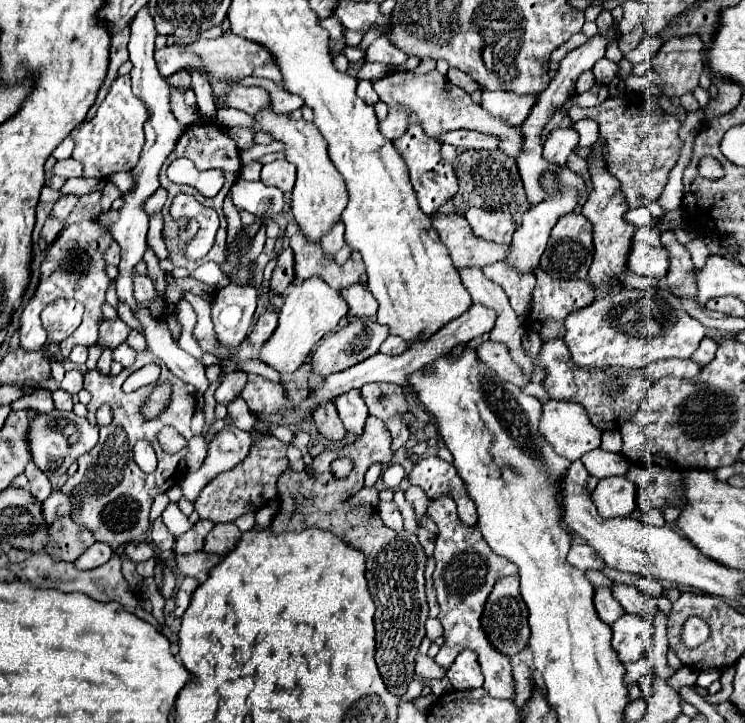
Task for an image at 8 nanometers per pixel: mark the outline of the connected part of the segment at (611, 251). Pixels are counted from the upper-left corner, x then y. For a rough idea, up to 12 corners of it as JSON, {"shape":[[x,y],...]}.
{"shape":[[604,143],[590,147],[592,191],[582,215],[592,223],[588,281],[606,287],[626,269],[634,227],[608,173]]}

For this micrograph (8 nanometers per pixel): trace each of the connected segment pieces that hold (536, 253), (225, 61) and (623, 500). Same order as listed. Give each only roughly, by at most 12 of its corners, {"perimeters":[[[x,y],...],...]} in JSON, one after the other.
{"perimeters":[[[564,189],[522,215],[504,265],[538,267],[558,217],[576,207]],[[236,35],[158,49],[158,71],[240,79],[282,73],[264,45]],[[604,477],[592,499],[600,517],[626,517],[636,507],[636,485]]]}

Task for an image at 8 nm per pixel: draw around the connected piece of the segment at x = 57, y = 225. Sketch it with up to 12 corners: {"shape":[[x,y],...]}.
{"shape":[[46,219],[40,239],[50,245],[62,231],[58,219]]}

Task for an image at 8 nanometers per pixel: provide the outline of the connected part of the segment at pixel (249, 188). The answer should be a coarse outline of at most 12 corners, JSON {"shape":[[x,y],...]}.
{"shape":[[238,179],[232,199],[254,217],[272,217],[284,193],[262,181]]}

